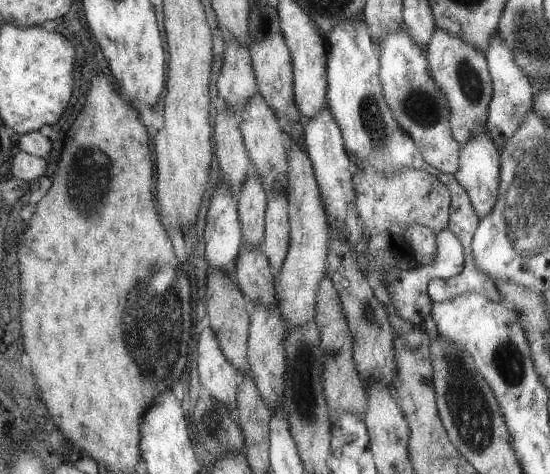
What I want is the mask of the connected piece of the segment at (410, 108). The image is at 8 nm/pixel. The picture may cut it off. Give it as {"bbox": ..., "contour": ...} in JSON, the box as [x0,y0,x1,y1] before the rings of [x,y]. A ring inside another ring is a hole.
{"bbox":[376,28,459,175],"contour":[[[404,28],[387,35],[376,46],[379,80],[388,108],[400,128],[414,141],[423,159],[440,172],[453,175],[459,170],[459,147],[450,127],[450,108],[432,80],[424,47],[415,45]]]}

